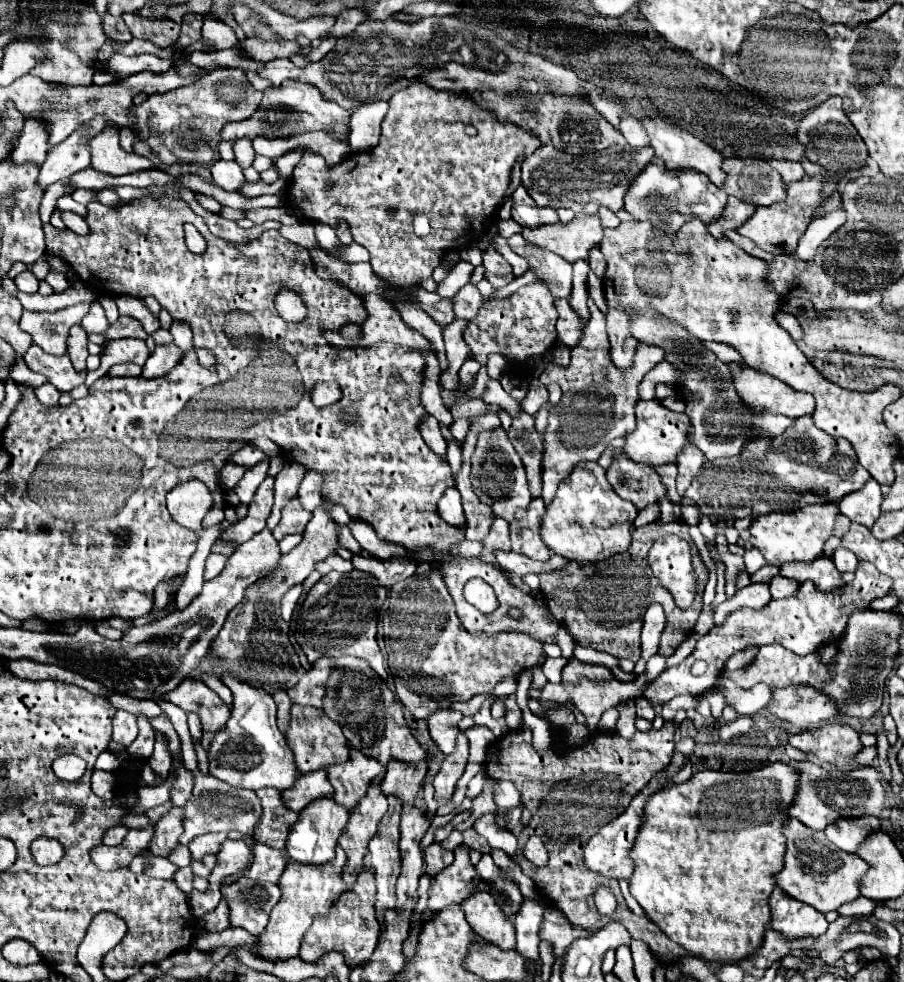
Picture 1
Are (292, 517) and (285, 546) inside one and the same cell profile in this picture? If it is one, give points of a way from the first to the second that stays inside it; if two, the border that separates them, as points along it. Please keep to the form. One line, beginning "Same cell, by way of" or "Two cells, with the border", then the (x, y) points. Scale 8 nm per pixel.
Two cells, with the border (278, 541), (282, 540), (287, 535), (293, 535), (300, 531), (304, 531)

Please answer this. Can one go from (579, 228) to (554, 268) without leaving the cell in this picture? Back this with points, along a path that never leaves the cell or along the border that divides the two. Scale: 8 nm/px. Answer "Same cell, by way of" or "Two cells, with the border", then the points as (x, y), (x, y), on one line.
Two cells, with the border (522, 235), (525, 237), (526, 243), (531, 243), (534, 244), (534, 247), (554, 252), (573, 266)

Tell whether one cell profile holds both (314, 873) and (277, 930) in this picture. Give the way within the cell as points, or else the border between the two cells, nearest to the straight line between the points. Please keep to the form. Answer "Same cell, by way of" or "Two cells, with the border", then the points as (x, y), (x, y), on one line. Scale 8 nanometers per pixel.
Same cell, by way of (311, 894)

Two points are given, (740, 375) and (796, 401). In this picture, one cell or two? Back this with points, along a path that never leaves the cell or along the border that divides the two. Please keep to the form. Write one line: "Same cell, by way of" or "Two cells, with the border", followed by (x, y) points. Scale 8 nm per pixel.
Same cell, by way of (768, 388)

